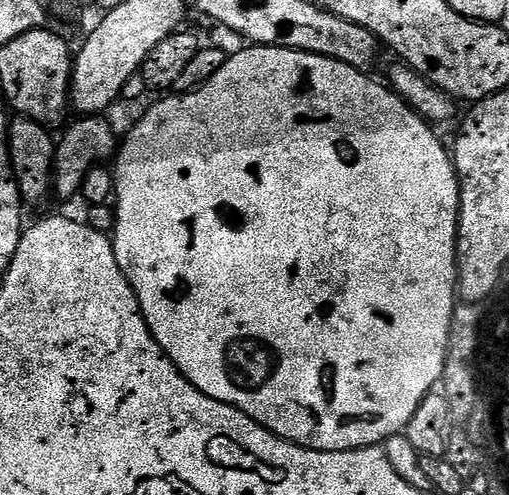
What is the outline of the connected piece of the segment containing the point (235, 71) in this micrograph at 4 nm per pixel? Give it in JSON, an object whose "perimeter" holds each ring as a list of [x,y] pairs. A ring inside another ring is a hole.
{"perimeter":[[[246,46],[246,51],[238,55],[230,54],[223,69],[215,77],[207,80],[202,87],[188,93],[173,93],[162,103],[157,103],[137,124],[129,136],[124,136],[116,156],[115,164],[115,210],[117,220],[113,226],[112,241],[115,249],[115,261],[123,269],[123,277],[131,285],[139,301],[141,315],[147,321],[149,331],[163,349],[163,353],[177,367],[179,374],[199,393],[215,401],[223,401],[251,417],[260,427],[286,439],[289,443],[298,443],[300,447],[310,447],[316,451],[350,451],[360,447],[376,447],[384,444],[392,435],[400,435],[405,426],[415,417],[415,409],[441,383],[441,374],[445,372],[445,358],[449,348],[449,330],[455,310],[457,293],[457,222],[461,212],[461,183],[457,179],[457,170],[453,167],[453,156],[448,146],[441,144],[434,128],[426,123],[417,112],[407,106],[384,82],[376,83],[368,79],[364,70],[340,63],[327,55],[312,55],[306,51],[292,51],[286,47]]]}

